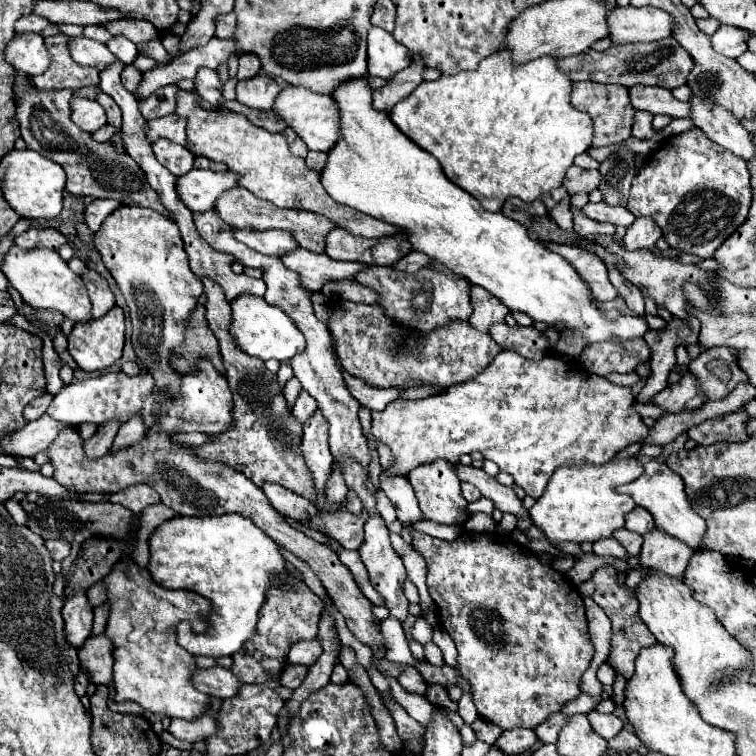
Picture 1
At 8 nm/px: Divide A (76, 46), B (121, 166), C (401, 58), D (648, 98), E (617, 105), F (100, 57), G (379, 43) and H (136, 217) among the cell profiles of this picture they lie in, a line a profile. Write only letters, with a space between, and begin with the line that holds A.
A F
B
C G
D
E
H

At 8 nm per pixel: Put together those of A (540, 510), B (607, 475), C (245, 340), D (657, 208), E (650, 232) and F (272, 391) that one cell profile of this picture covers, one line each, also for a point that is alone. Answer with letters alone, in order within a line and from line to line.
A B
C
D
E
F

